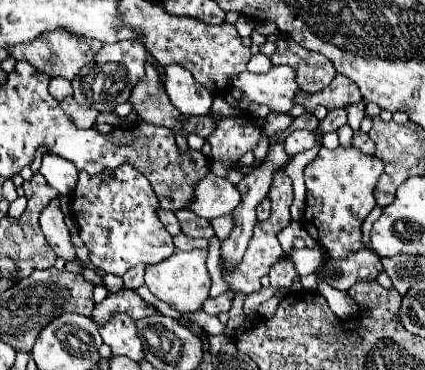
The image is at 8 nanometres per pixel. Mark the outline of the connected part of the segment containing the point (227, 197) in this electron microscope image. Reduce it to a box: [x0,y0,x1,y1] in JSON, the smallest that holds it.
[190,174,240,220]

